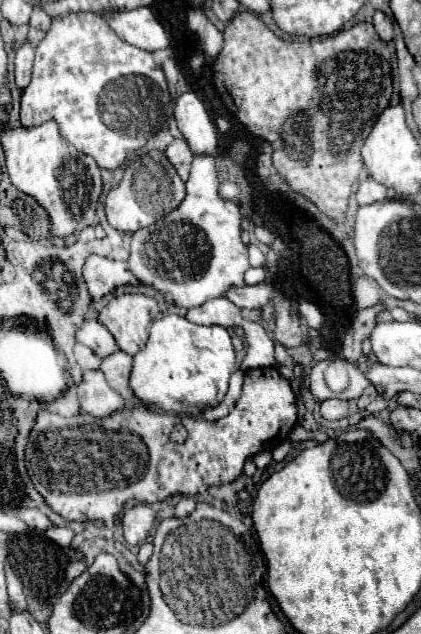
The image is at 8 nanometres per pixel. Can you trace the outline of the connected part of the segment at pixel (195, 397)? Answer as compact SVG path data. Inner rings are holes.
M168 314L152 322L146 346L134 356L130 390L136 398L162 412L172 412L178 402L204 410L224 400L234 368L236 356L226 328L198 326L186 322L182 316Z

